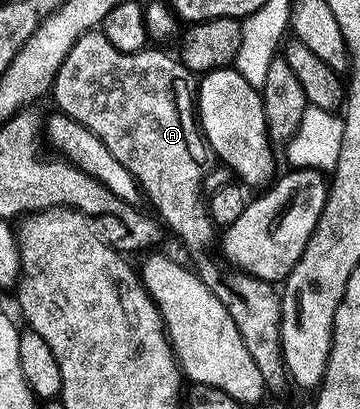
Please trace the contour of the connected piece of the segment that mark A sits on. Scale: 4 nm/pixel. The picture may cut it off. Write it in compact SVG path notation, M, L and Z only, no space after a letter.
M96 30L85 33L73 46L67 61L61 66L56 76L53 89L53 99L60 113L69 116L78 124L85 126L94 136L101 138L113 158L137 178L139 187L143 189L144 197L156 208L158 219L177 232L183 244L191 252L199 255L203 265L197 268L197 275L204 280L212 290L220 290L227 284L232 292L231 297L226 297L225 303L233 322L237 322L237 330L241 330L241 338L245 338L245 346L249 346L249 354L253 354L253 362L263 375L263 381L273 393L279 392L283 387L288 387L289 377L287 367L283 365L283 301L276 285L258 280L243 271L232 271L232 276L226 280L223 272L211 261L207 251L216 247L217 225L211 218L208 201L205 199L204 184L212 167L212 153L209 151L207 137L201 131L197 119L197 80L183 64L182 59L170 56L167 52L151 52L144 50L139 53L122 53L113 46L106 34Z

